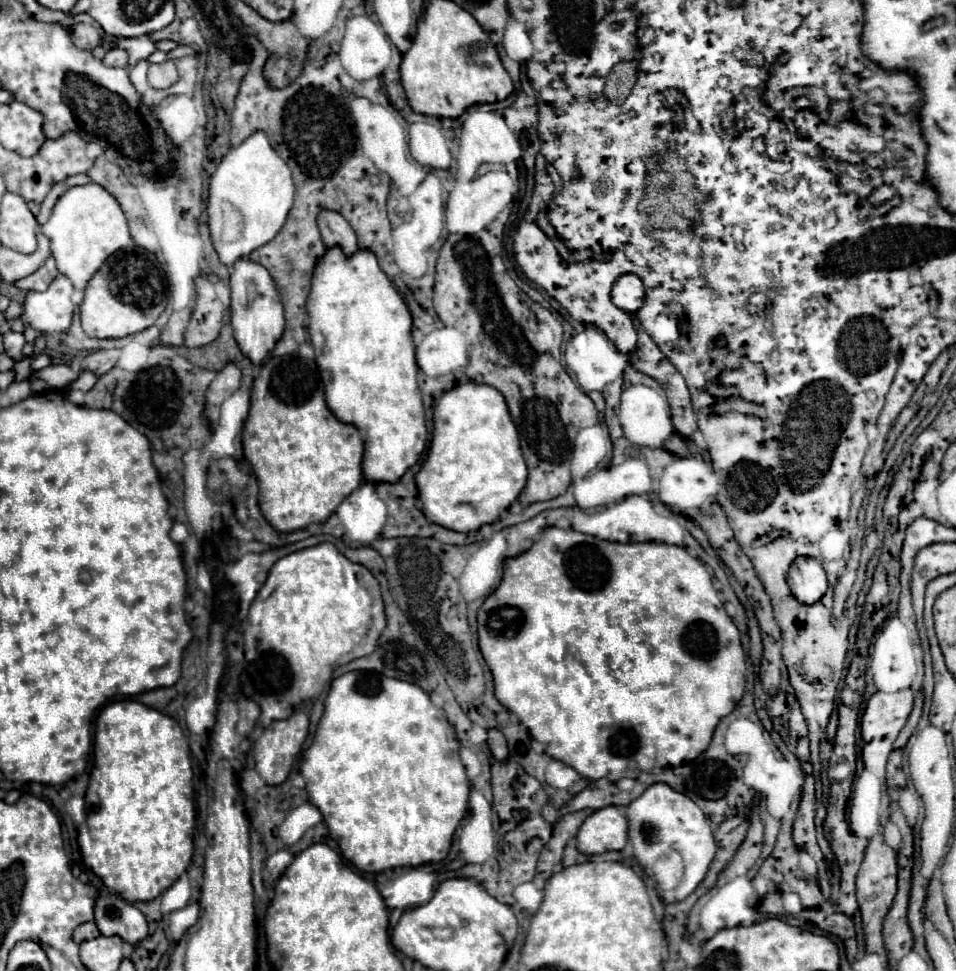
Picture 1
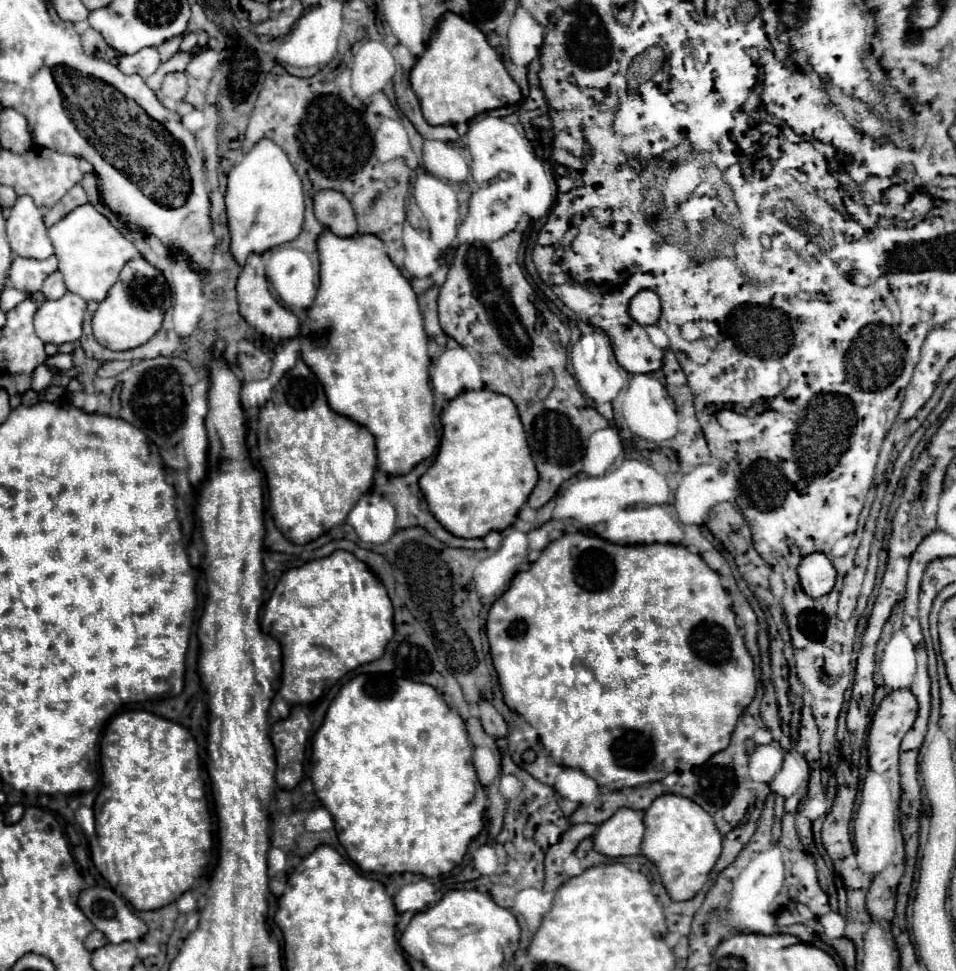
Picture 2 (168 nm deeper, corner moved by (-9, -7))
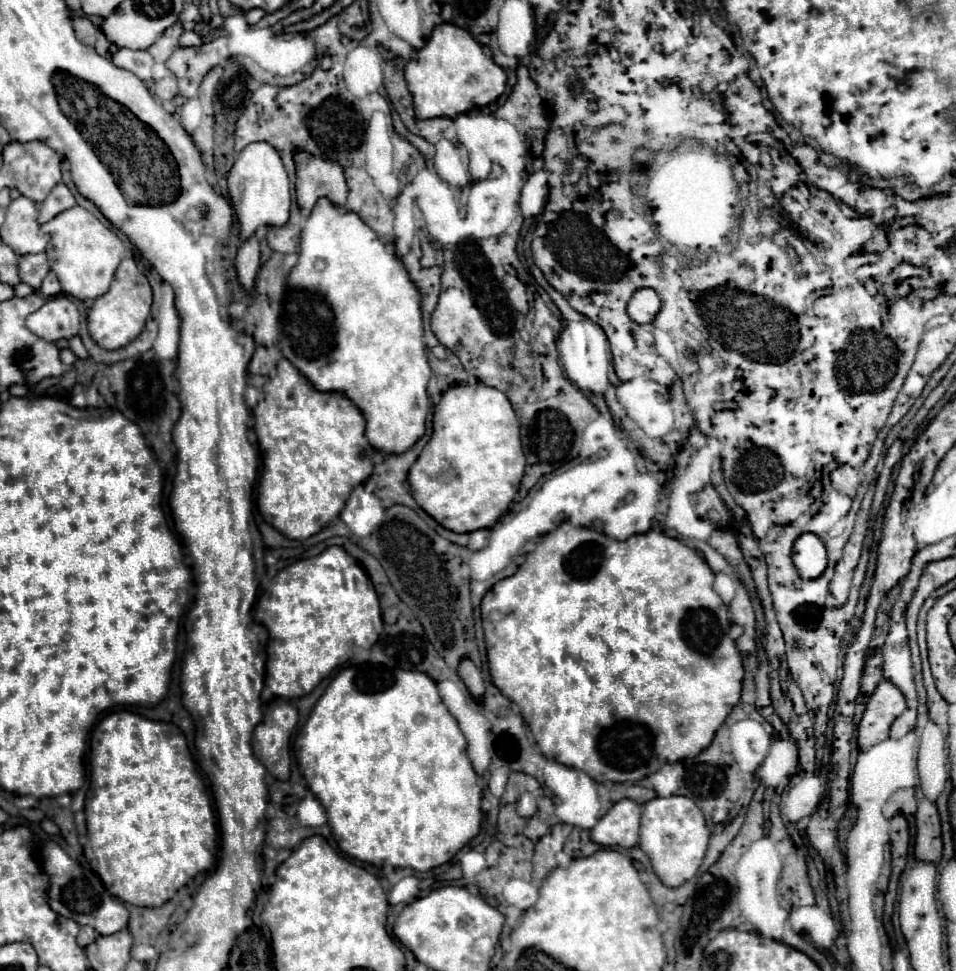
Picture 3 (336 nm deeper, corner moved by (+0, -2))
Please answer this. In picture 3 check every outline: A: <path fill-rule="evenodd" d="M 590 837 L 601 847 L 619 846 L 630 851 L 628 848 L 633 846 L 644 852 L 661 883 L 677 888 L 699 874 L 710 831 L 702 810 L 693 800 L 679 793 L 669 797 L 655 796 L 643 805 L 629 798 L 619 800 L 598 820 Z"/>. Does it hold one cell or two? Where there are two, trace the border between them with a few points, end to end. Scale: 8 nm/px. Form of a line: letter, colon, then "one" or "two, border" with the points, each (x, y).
A: two, border (642, 805), (639, 827), (637, 848)

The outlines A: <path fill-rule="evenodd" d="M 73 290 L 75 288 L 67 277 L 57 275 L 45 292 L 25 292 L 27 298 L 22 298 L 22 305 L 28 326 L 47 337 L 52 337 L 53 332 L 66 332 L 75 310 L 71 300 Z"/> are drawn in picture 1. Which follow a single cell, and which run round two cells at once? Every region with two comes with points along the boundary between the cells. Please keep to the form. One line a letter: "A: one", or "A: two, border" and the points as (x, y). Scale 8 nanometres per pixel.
A: one

